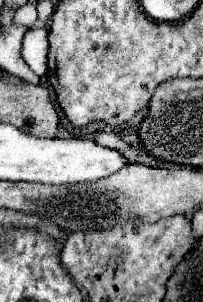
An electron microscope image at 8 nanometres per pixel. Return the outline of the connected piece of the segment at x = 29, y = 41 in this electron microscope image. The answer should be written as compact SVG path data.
M29 29L25 33L22 43L21 55L29 65L29 69L43 77L48 71L48 31L47 29Z

